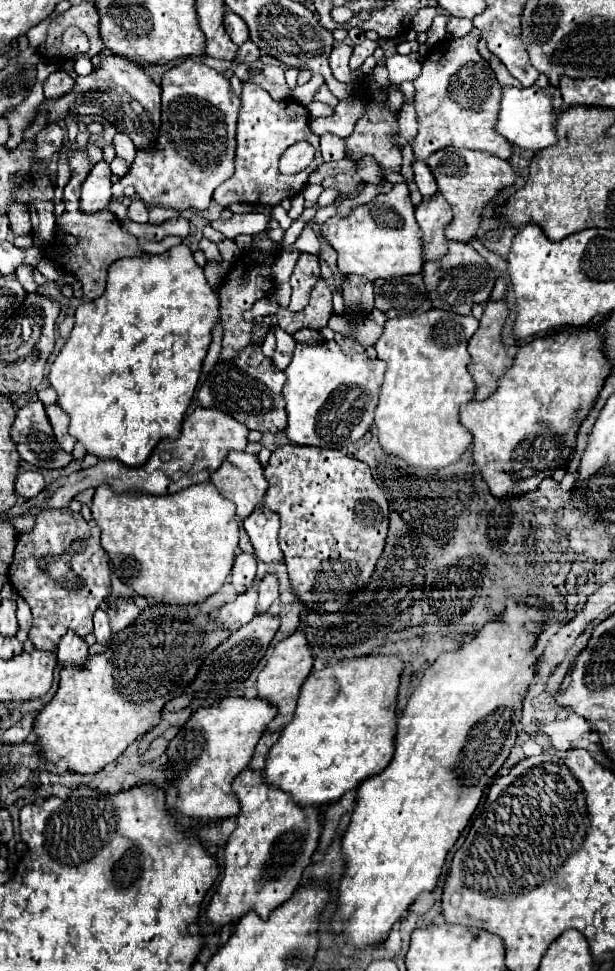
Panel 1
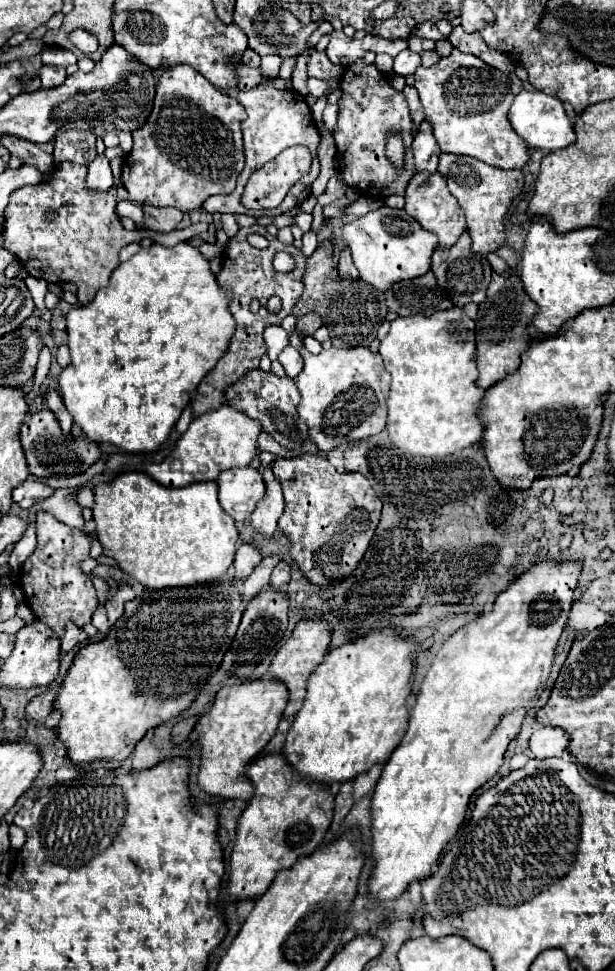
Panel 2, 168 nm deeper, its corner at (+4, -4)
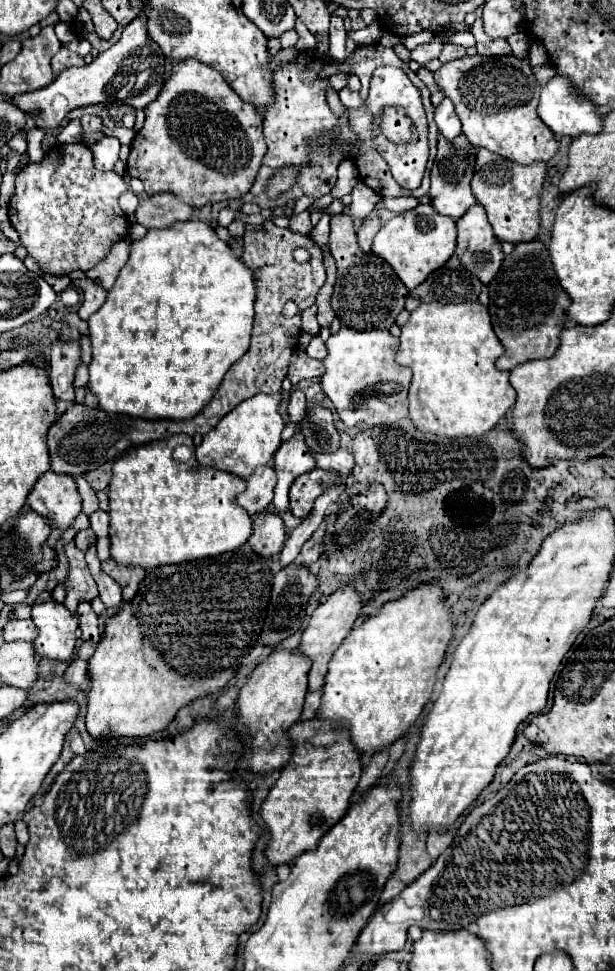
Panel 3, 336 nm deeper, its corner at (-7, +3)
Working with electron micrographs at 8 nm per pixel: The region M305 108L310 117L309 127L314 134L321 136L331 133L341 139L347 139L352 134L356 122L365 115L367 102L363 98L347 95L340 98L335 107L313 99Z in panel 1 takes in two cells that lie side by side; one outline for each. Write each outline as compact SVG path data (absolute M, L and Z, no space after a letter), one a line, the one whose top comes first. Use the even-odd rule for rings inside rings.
M347 95L340 98L331 116L310 117L309 127L317 136L331 133L341 139L347 139L352 134L356 122L365 115L366 108L367 102L363 98Z
M314 99L311 103L307 104L305 108L308 110L309 117L312 118L331 116L334 111L334 107L331 107L323 102L318 102Z

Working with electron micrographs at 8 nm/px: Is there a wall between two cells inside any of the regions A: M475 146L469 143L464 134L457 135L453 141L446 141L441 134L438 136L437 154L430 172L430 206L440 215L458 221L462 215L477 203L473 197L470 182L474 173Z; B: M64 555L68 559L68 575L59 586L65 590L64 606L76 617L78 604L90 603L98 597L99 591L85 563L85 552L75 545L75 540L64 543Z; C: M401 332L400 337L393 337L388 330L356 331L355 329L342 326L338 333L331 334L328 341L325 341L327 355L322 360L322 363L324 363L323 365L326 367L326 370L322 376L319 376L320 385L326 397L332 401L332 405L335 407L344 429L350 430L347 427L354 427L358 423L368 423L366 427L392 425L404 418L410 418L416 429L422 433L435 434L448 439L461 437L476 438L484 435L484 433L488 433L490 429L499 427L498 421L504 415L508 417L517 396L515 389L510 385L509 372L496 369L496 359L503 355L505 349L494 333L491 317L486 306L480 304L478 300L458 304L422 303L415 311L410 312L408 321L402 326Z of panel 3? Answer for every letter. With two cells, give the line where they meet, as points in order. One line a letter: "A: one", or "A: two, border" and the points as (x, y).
A: one
B: one
C: two, border (399, 337), (394, 359), (411, 371), (407, 392), (409, 417)

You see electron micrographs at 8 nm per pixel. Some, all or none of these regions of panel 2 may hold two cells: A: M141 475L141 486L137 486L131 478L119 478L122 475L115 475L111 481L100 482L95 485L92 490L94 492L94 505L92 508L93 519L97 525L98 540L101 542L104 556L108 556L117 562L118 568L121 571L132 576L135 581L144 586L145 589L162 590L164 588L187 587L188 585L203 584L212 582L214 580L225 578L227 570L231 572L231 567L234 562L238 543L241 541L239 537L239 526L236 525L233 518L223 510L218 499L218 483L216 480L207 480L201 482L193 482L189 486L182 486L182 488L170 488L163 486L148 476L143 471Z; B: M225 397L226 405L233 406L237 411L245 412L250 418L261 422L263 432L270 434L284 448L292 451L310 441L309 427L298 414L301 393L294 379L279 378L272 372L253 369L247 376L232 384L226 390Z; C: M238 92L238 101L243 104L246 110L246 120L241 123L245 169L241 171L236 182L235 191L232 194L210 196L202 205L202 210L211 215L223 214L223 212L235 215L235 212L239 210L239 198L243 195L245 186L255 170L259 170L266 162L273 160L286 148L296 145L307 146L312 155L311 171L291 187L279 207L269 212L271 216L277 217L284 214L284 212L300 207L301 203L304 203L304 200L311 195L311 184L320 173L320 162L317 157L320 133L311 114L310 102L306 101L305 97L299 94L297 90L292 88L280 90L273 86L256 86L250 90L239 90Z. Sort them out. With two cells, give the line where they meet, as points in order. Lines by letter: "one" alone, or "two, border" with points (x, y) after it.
A: one
B: one
C: one

